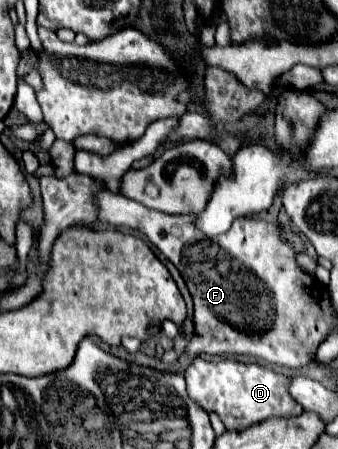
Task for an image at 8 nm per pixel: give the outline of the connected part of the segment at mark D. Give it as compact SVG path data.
M195 358L185 370L189 398L205 412L215 412L227 430L243 430L271 416L295 416L303 406L289 394L291 378L261 364L243 364L232 359L207 362Z

